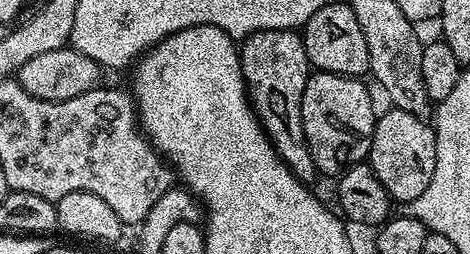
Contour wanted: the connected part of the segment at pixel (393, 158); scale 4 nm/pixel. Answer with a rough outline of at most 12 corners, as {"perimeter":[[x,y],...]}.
{"perimeter":[[393,109],[366,159],[388,197],[411,204],[436,167],[436,132]]}

